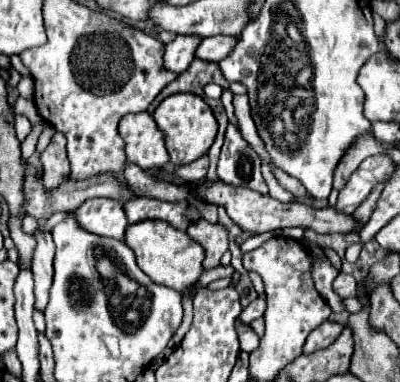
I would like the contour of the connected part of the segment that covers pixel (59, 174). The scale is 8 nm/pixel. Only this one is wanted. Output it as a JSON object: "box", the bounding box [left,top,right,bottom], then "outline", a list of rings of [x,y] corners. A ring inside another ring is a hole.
{"box":[41,132,69,188],"outline":[[[55,132],[51,144],[41,154],[41,164],[43,164],[45,188],[55,188],[63,180],[63,176],[69,174],[69,160],[67,160],[63,134]]]}

